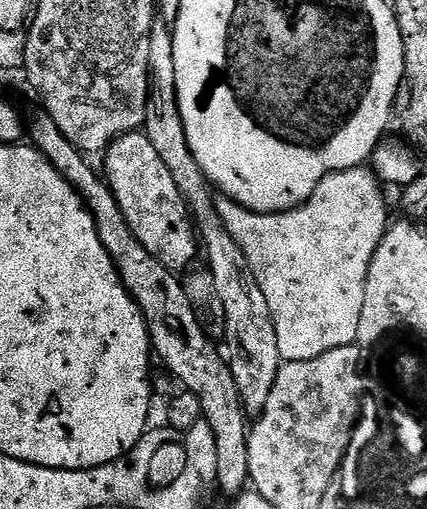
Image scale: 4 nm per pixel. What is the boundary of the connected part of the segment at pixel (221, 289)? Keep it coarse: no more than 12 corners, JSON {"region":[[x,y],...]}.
{"region":[[154,25],[143,133],[190,217],[246,415],[282,358],[271,309],[187,144],[173,31]]}

